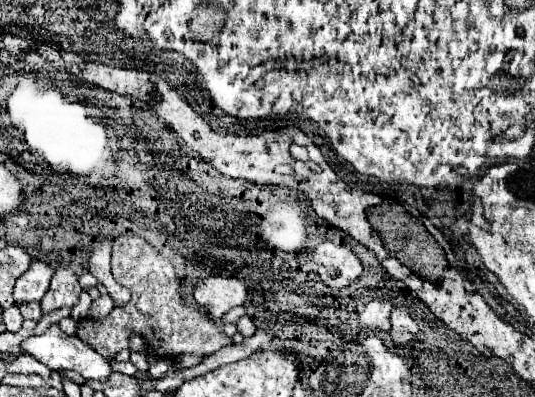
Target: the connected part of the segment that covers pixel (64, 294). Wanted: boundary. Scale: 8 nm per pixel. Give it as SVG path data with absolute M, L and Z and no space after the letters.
M59 268L53 278L51 278L51 286L47 290L47 294L41 300L41 310L43 314L49 314L51 310L57 308L73 308L79 300L79 294L83 292L79 278L73 270L69 268Z

